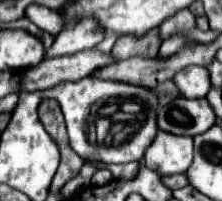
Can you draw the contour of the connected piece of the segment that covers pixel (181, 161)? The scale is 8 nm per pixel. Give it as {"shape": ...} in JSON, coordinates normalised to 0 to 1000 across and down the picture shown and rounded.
{"shape":[[[716,652],[671,721],[644,811],[716,871],[833,861],[869,801],[869,692]]]}

